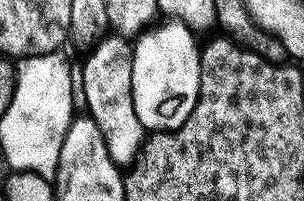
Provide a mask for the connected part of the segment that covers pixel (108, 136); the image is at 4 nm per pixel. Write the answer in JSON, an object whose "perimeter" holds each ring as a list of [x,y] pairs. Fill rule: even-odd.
{"perimeter":[[[109,35],[93,45],[86,59],[83,58],[84,74],[82,83],[86,87],[86,113],[100,128],[110,159],[121,167],[131,166],[146,140],[146,130],[134,113],[131,99],[131,63],[133,46],[119,35]]]}

